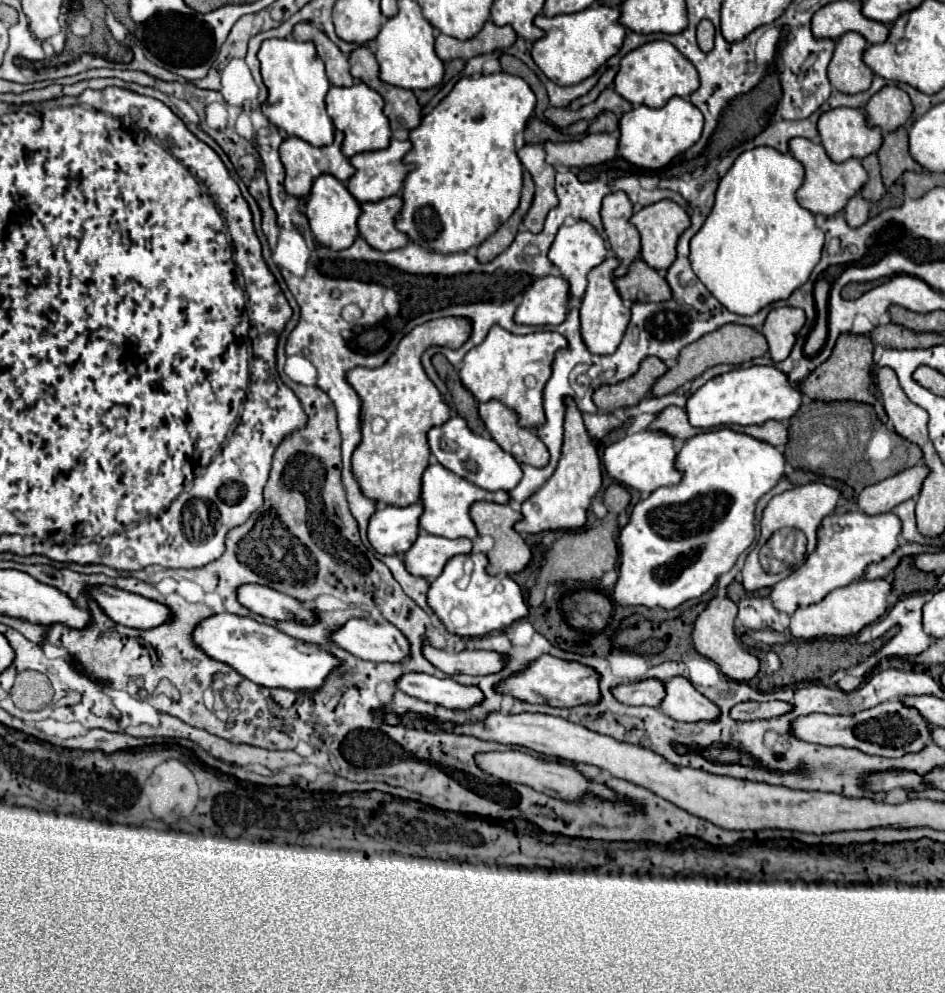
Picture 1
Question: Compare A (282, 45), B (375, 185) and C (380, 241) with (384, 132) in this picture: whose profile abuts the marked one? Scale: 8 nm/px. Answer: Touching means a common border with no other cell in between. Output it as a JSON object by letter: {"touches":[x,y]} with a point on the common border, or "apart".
{"A":{"touches":[326,108]},"B":{"touches":[372,150]},"C":"apart"}

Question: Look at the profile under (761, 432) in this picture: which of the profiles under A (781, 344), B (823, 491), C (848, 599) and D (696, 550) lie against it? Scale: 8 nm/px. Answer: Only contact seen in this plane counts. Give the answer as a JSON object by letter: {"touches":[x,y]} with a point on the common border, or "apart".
{"A":"apart","B":"apart","C":"apart","D":{"touches":[765,442]}}

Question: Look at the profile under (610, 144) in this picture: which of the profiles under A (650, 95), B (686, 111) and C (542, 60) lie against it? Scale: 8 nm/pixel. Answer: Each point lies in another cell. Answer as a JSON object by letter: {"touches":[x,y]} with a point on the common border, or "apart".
{"A":"apart","B":{"touches":[617,144]},"C":"apart"}

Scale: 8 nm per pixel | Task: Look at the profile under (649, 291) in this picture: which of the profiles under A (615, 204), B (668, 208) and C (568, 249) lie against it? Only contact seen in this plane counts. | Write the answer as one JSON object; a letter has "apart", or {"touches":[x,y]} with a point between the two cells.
{"A":{"touches":[628,268]},"B":{"touches":[649,265]},"C":"apart"}

